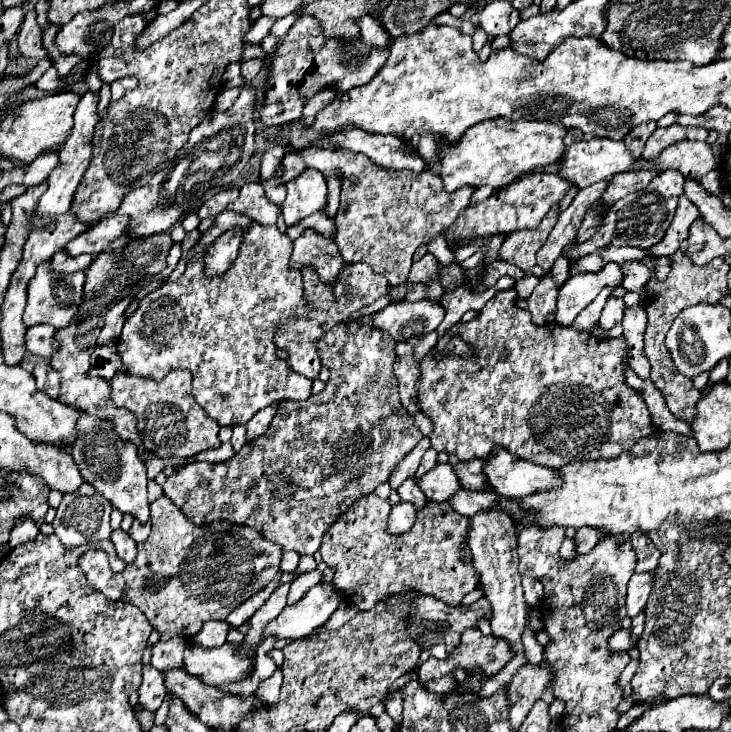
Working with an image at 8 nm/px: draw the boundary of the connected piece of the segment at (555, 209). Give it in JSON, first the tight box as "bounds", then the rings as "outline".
{"bounds":[498,204,560,271],"outline":[[[554,204],[538,228],[506,236],[506,242],[502,244],[498,258],[516,264],[522,270],[531,271],[537,263],[536,254],[548,240],[552,228],[558,222],[558,216],[560,216],[560,204]]]}

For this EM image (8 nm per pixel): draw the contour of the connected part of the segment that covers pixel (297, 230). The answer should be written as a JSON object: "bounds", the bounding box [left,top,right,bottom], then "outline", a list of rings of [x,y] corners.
{"bounds":[286,210,336,240],"outline":[[[320,210],[314,216],[304,218],[297,226],[289,227],[286,234],[294,240],[294,238],[298,238],[308,228],[314,228],[318,234],[324,234],[326,238],[334,238],[334,232],[336,232],[334,220],[324,210]]]}

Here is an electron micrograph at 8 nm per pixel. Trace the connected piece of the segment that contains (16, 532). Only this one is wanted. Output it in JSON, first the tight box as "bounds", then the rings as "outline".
{"bounds":[10,520,40,546],"outline":[[[22,520],[18,522],[14,528],[12,528],[12,536],[10,536],[10,546],[18,546],[22,542],[28,542],[28,540],[34,540],[36,536],[40,534],[40,528],[36,526],[36,522],[32,520]]]}

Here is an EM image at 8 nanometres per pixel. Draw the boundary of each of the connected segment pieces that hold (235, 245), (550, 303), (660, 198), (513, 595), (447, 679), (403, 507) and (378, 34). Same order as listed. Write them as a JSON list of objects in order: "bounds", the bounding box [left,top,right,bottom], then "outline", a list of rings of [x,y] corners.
[{"bounds":[204,226,242,276],"outline":[[[234,226],[226,234],[222,234],[204,254],[204,274],[222,276],[230,268],[230,264],[238,258],[240,244],[242,244],[240,226]]]},{"bounds":[528,276,558,326],"outline":[[[550,276],[540,278],[540,284],[528,298],[528,310],[532,314],[532,322],[538,326],[552,324],[556,316],[556,298],[558,298],[558,288]]]},{"bounds":[562,170,684,262],"outline":[[[678,170],[660,172],[658,178],[654,178],[642,192],[628,194],[622,200],[618,200],[616,204],[612,204],[610,212],[604,216],[598,232],[584,244],[566,246],[562,250],[562,256],[572,262],[576,258],[582,258],[582,256],[586,256],[598,248],[610,246],[610,244],[614,244],[614,246],[638,246],[638,248],[650,248],[650,246],[658,244],[664,238],[664,234],[666,234],[666,230],[674,218],[678,198],[682,196],[682,186],[684,186],[684,176]]]},{"bounds":[468,508,526,654],"outline":[[[500,508],[478,512],[476,516],[470,518],[468,544],[476,560],[474,568],[480,574],[484,596],[492,604],[492,614],[494,614],[490,620],[492,632],[498,638],[508,640],[508,644],[512,644],[514,654],[520,654],[524,652],[520,634],[526,624],[526,602],[524,602],[524,592],[522,592],[520,572],[518,572],[518,526]]]},{"bounds":[426,674,456,694],"outline":[[[448,674],[448,676],[442,676],[440,680],[432,680],[426,684],[426,690],[428,692],[436,692],[436,694],[448,694],[456,684],[456,678],[454,674]]]},{"bounds":[388,502,416,534],"outline":[[[400,502],[392,508],[390,512],[390,518],[388,518],[388,532],[390,534],[402,534],[402,532],[408,532],[412,528],[416,520],[416,510],[412,508],[412,504],[408,502]]]},{"bounds":[356,16,388,46],"outline":[[[362,16],[360,22],[356,22],[360,28],[360,36],[370,46],[388,46],[388,34],[380,26],[380,22],[372,16]]]}]

